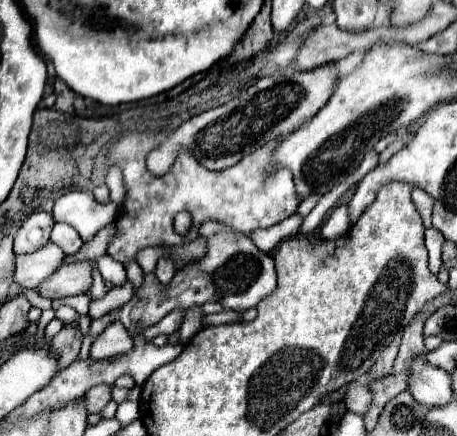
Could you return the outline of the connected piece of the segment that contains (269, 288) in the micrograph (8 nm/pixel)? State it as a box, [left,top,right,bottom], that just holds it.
[78,232,276,359]

